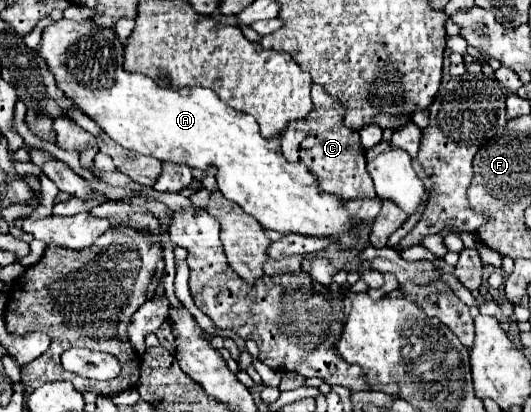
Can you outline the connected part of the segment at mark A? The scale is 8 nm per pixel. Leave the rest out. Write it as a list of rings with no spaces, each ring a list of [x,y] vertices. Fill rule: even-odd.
[[[60,19],[52,21],[42,31],[42,43],[38,49],[40,57],[46,61],[48,69],[56,77],[56,85],[64,91],[66,97],[80,107],[90,119],[94,119],[102,131],[112,137],[122,147],[152,155],[160,161],[184,163],[194,169],[208,169],[214,165],[218,169],[216,181],[222,195],[234,203],[238,203],[246,213],[258,219],[264,229],[274,229],[280,233],[302,233],[302,235],[318,235],[318,237],[334,237],[340,249],[352,249],[356,239],[356,227],[352,217],[342,209],[342,201],[328,193],[320,193],[316,187],[314,175],[300,163],[288,163],[280,151],[280,137],[276,141],[268,141],[260,137],[256,119],[248,113],[236,111],[220,97],[206,87],[180,87],[170,89],[158,85],[152,77],[144,73],[126,73],[124,63],[124,45],[118,39],[114,29],[100,27],[92,19],[72,21]]]

